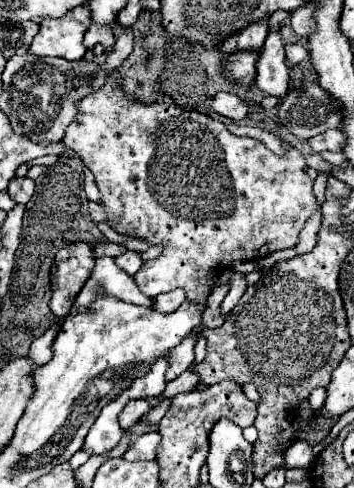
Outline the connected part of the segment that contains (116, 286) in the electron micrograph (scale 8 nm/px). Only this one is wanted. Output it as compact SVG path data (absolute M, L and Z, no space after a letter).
M97 258L95 260L95 268L93 268L93 274L91 278L87 280L87 284L83 286L83 290L79 292L73 308L69 314L77 314L79 308L87 308L89 302L95 300L97 296L97 290L105 290L107 294L123 300L123 302L129 302L129 304L139 304L139 306L153 306L151 300L141 294L141 290L137 288L135 280L131 276L127 276L117 264L113 258Z

